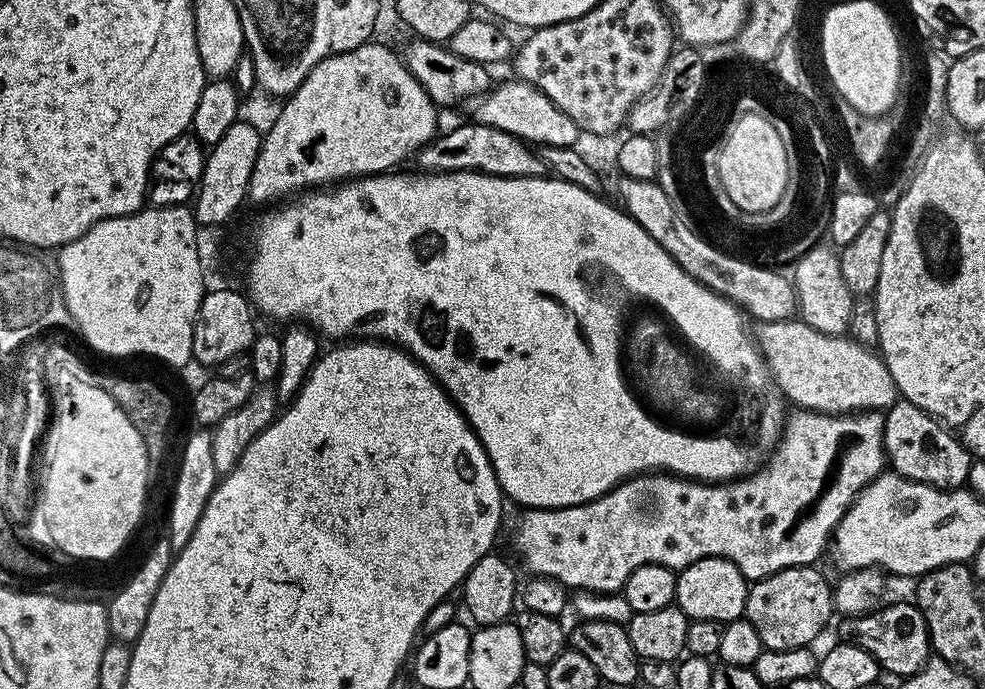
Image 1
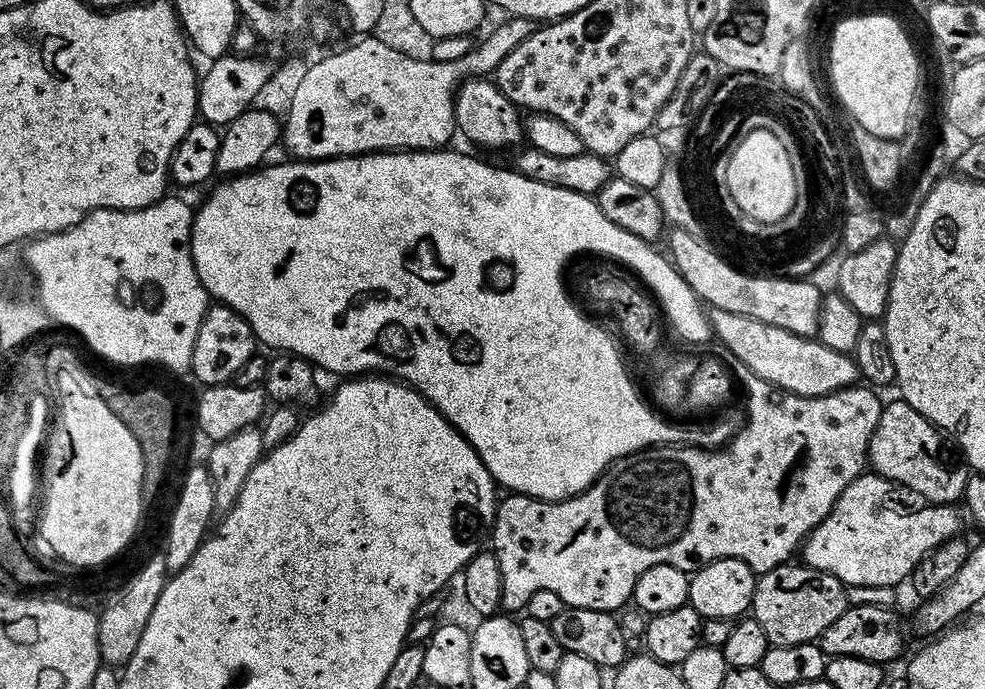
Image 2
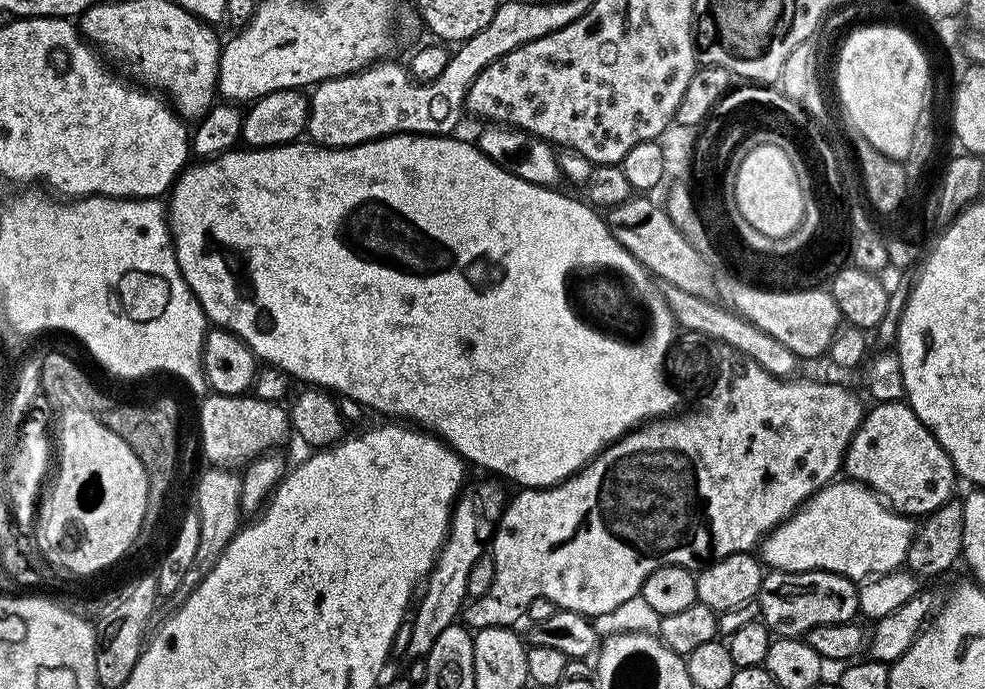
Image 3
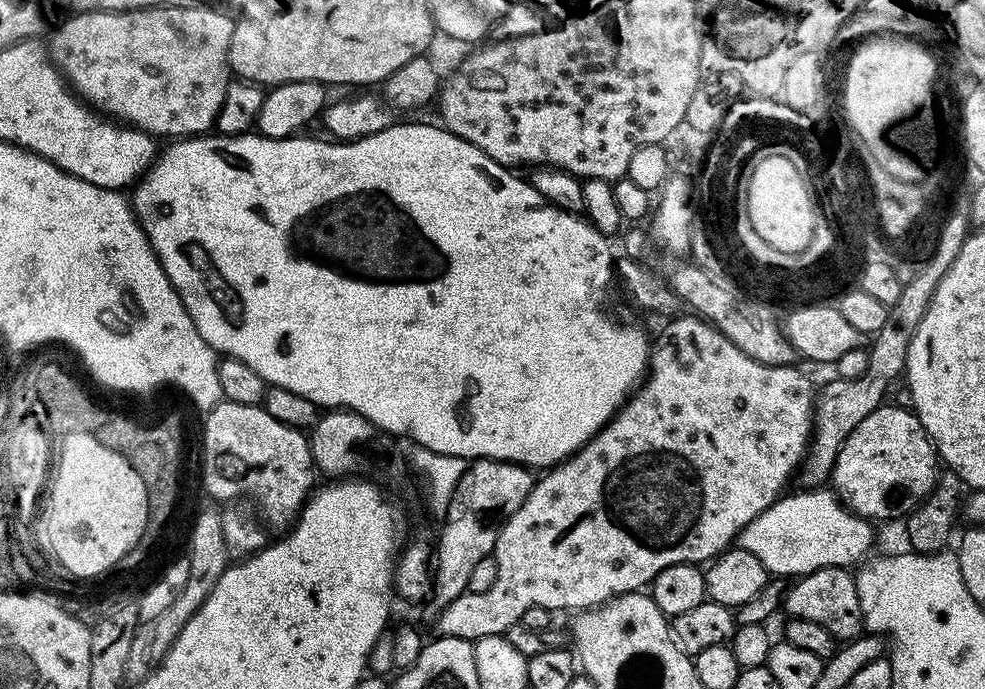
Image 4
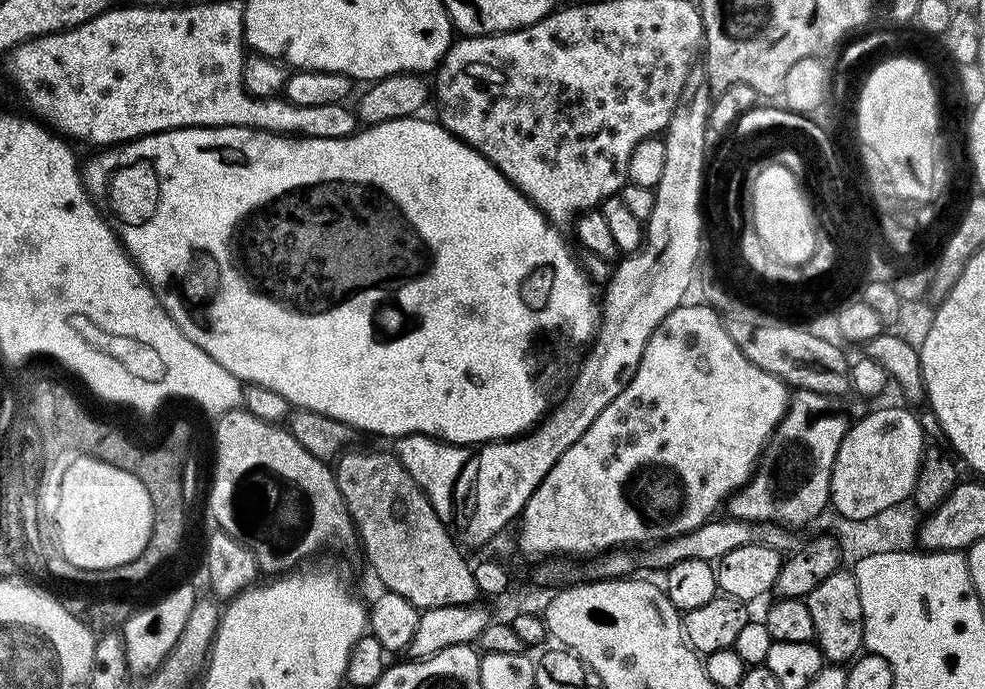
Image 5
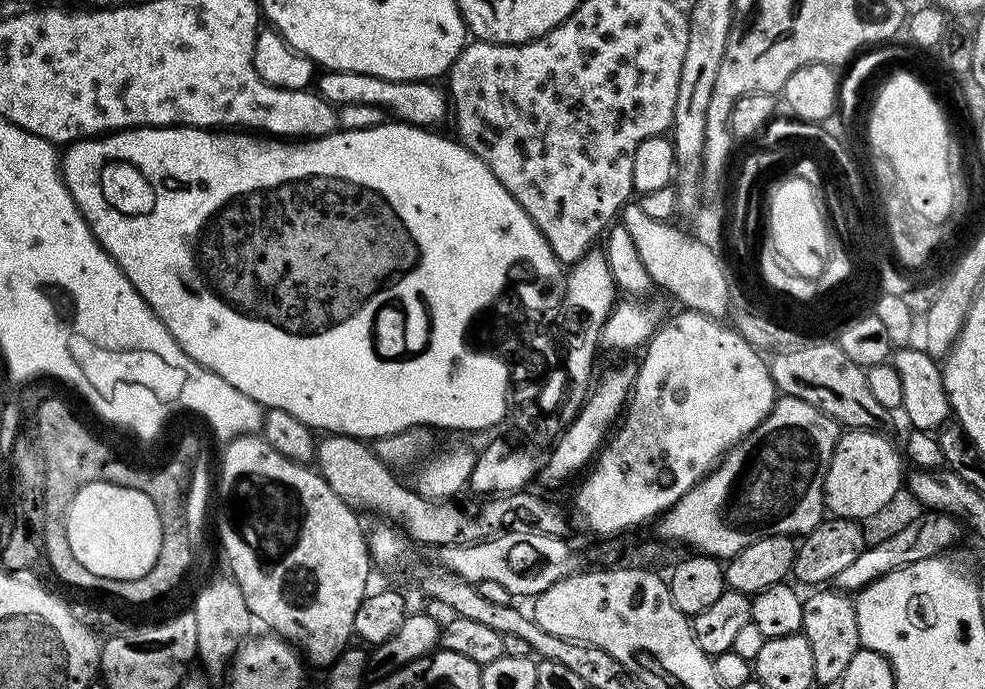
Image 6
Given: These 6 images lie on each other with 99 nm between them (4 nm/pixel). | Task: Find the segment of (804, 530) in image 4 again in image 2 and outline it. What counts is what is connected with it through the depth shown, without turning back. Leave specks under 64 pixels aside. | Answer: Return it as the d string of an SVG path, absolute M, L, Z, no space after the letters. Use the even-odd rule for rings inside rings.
M862 474L858 478L854 478L854 482L850 482L850 486L846 486L846 490L842 490L842 494L834 502L834 506L826 518L822 518L822 522L818 522L818 526L809 536L805 536L804 543L802 545L803 563L807 564L809 568L817 568L822 570L826 574L834 574L834 578L838 578L845 586L851 586L853 588L890 588L895 589L896 584L900 584L909 579L914 570L914 566L918 566L918 562L922 562L922 558L930 550L934 550L944 540L951 540L953 536L957 535L961 531L960 529L960 516L955 511L957 510L950 504L928 504L927 506L920 506L924 508L916 508L913 512L903 512L900 508L891 508L888 505L888 491L893 491L894 485L892 481L877 476L875 474Z

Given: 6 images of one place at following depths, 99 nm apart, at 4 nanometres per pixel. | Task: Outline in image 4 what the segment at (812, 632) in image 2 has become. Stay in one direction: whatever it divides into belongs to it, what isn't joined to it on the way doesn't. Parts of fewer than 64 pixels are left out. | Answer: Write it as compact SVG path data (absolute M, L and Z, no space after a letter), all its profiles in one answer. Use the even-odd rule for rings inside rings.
M819 568L799 577L793 584L796 585L785 591L782 605L789 617L804 616L810 622L818 622L818 626L826 626L826 630L830 630L830 634L840 642L854 640L865 631L856 577L849 569Z

